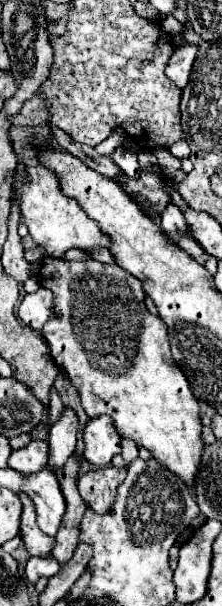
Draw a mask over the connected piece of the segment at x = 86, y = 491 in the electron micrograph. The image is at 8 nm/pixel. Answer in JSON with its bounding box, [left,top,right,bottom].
[78,467,126,513]

